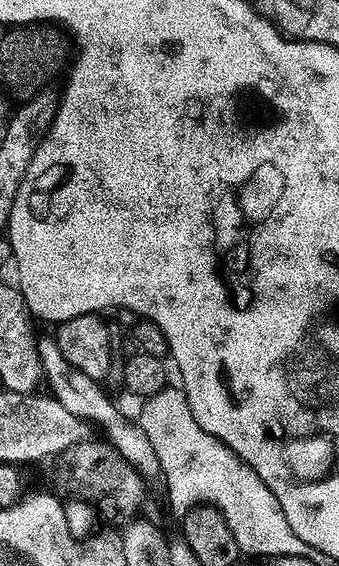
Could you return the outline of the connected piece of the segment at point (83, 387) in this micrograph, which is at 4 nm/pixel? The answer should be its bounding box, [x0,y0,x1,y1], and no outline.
[38,337,162,481]

